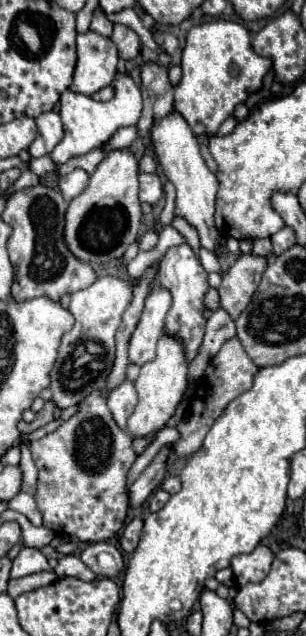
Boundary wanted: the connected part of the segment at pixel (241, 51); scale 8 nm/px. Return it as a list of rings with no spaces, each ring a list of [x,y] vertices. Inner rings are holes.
[[[226,19],[196,25],[188,31],[182,53],[182,81],[174,93],[174,109],[188,121],[194,135],[214,135],[238,103],[262,87],[262,79],[272,67],[270,57],[260,57],[252,49],[250,31]]]

